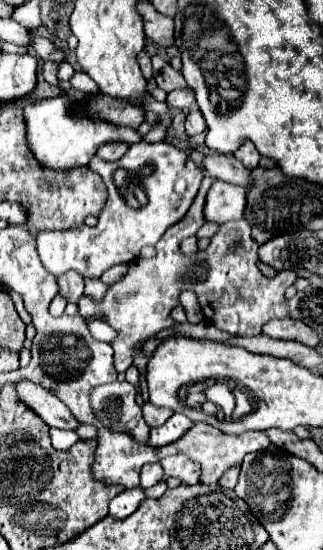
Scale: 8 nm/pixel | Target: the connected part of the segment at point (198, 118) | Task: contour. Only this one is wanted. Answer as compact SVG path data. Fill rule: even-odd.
M192 107L186 115L186 133L192 137L192 135L200 135L204 129L206 129L206 123L204 123L200 109Z

